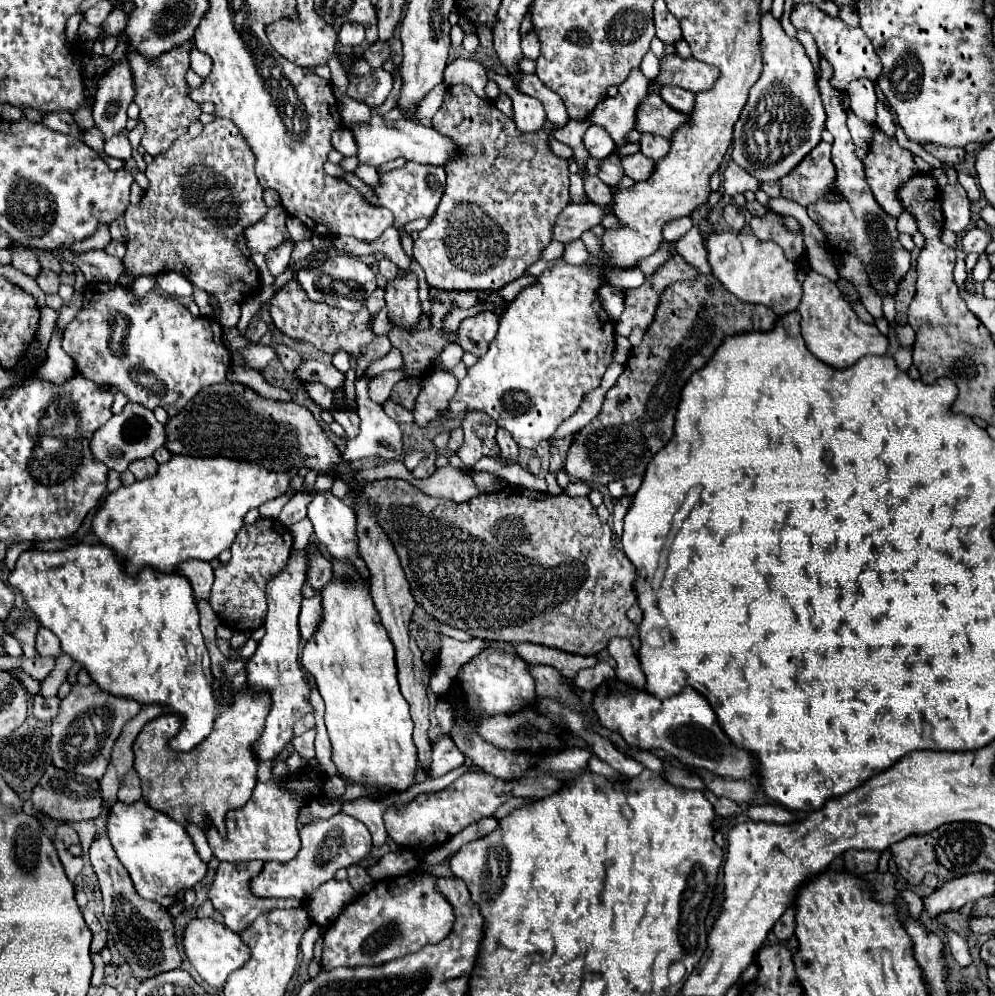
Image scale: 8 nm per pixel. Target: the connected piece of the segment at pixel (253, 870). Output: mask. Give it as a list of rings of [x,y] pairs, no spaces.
[[[249,860],[249,862],[221,862],[217,872],[215,872],[215,878],[213,878],[213,884],[211,884],[211,890],[209,890],[209,900],[213,904],[213,908],[217,912],[223,914],[225,918],[225,926],[233,932],[241,932],[245,930],[245,926],[249,926],[257,916],[269,912],[271,908],[297,908],[301,906],[299,900],[255,900],[249,892],[249,880],[263,868],[263,860]]]

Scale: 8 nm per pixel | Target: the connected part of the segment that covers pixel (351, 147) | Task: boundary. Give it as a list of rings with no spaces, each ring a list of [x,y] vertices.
[[[341,128],[333,134],[333,148],[343,156],[357,156],[357,144],[353,134],[347,128]]]

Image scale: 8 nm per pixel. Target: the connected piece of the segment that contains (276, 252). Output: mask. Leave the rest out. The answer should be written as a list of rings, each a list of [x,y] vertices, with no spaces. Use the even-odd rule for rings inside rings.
[[[285,240],[283,244],[279,244],[277,248],[269,250],[265,254],[265,260],[267,260],[267,266],[271,270],[273,276],[279,276],[281,272],[285,272],[285,268],[289,266],[289,260],[291,260],[291,252],[293,252],[293,240]]]

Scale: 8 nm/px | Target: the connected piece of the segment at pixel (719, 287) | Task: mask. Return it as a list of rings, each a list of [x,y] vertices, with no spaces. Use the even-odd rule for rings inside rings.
[[[701,274],[693,280],[669,284],[661,294],[653,324],[647,328],[643,342],[633,348],[623,374],[605,392],[601,412],[577,432],[567,452],[565,472],[573,480],[589,484],[609,484],[627,476],[641,476],[653,454],[673,436],[673,414],[687,378],[703,368],[727,336],[753,330],[767,332],[773,324],[773,310],[737,300],[715,276]]]

